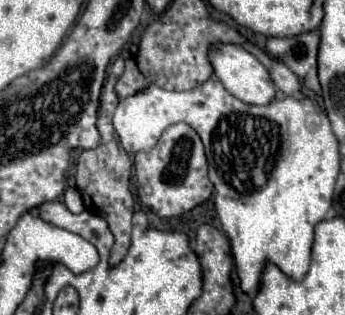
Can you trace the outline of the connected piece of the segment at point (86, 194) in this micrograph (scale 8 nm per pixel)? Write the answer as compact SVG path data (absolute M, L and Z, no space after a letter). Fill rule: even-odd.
M116 59L110 69L108 69L108 77L106 83L102 87L102 95L100 95L100 109L98 109L98 131L102 137L102 143L96 149L86 149L80 153L78 157L78 173L76 173L76 187L78 191L82 191L82 199L84 205L90 213L100 215L102 219L106 219L112 235L114 235L114 247L108 259L110 267L116 267L128 253L130 247L130 231L132 231L132 207L134 207L134 199L130 193L130 173L132 173L132 161L130 155L120 147L118 137L114 135L114 127L112 127L112 115L114 109L118 105L118 99L114 95L114 69L122 69L122 59Z

